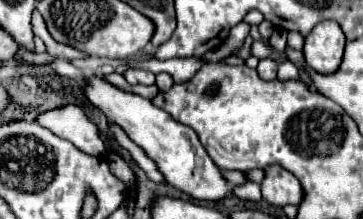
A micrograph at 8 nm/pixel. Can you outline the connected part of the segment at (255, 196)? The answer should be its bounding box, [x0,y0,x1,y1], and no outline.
[233,181,261,201]

